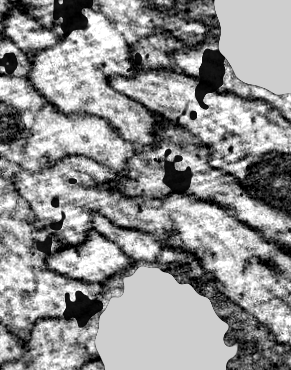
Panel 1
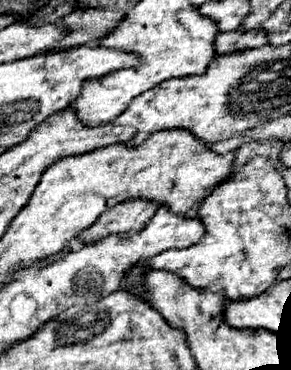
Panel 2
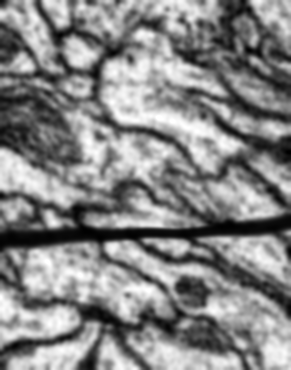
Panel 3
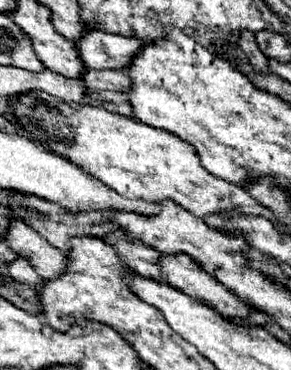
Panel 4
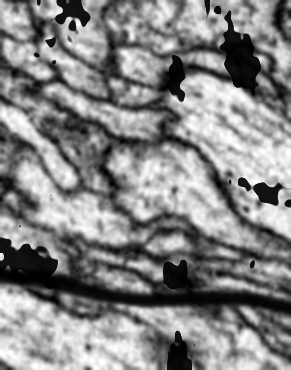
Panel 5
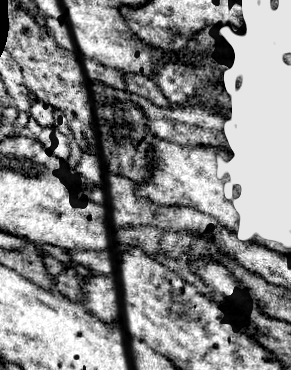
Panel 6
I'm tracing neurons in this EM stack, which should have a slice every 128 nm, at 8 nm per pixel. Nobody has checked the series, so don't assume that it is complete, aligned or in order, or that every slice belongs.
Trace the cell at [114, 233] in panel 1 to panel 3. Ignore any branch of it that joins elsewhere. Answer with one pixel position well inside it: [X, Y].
[170, 243]

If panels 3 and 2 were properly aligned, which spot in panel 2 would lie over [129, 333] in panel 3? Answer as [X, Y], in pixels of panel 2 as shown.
[151, 328]

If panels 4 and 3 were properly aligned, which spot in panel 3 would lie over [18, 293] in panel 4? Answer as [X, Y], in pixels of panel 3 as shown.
[15, 268]

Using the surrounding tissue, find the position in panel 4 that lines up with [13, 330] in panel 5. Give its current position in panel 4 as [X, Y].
[16, 353]

